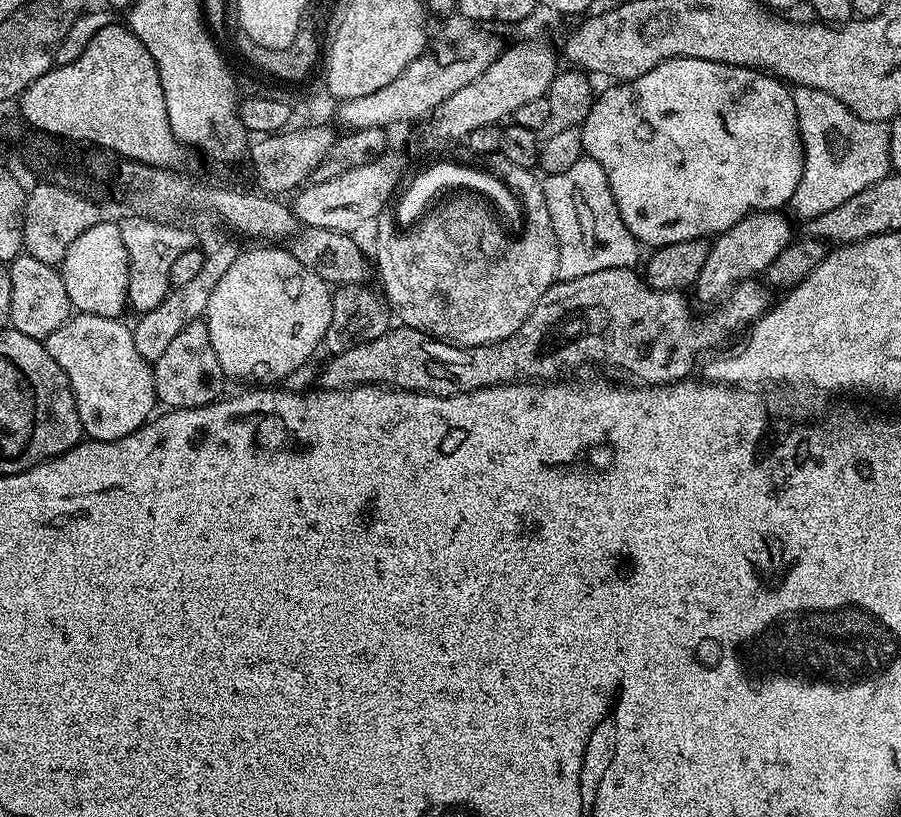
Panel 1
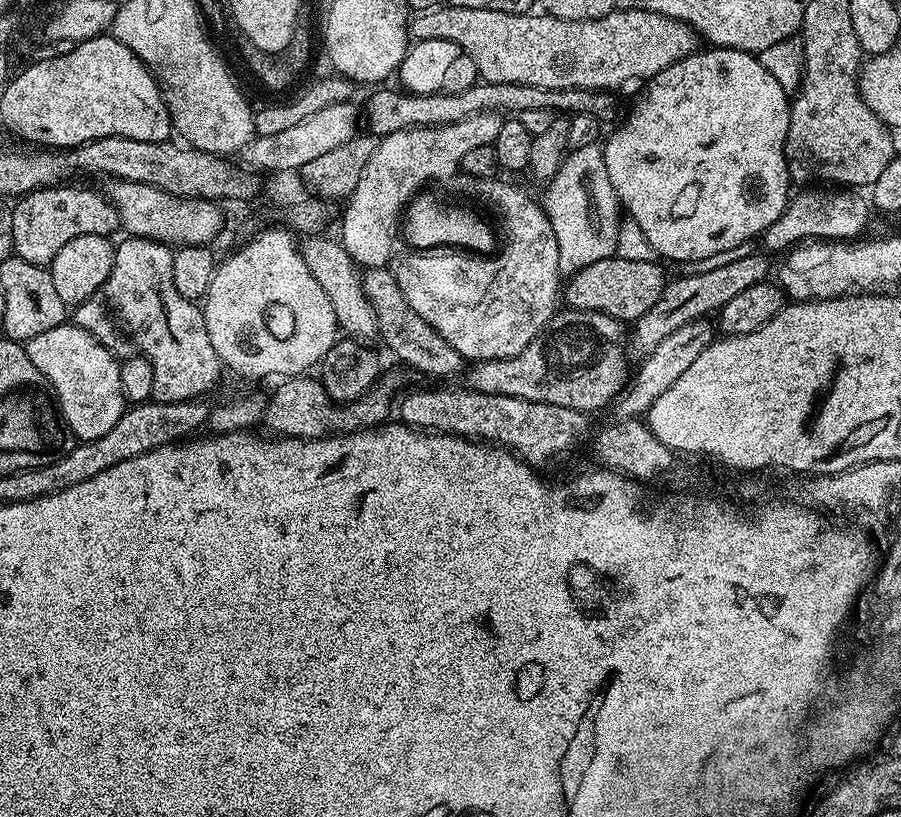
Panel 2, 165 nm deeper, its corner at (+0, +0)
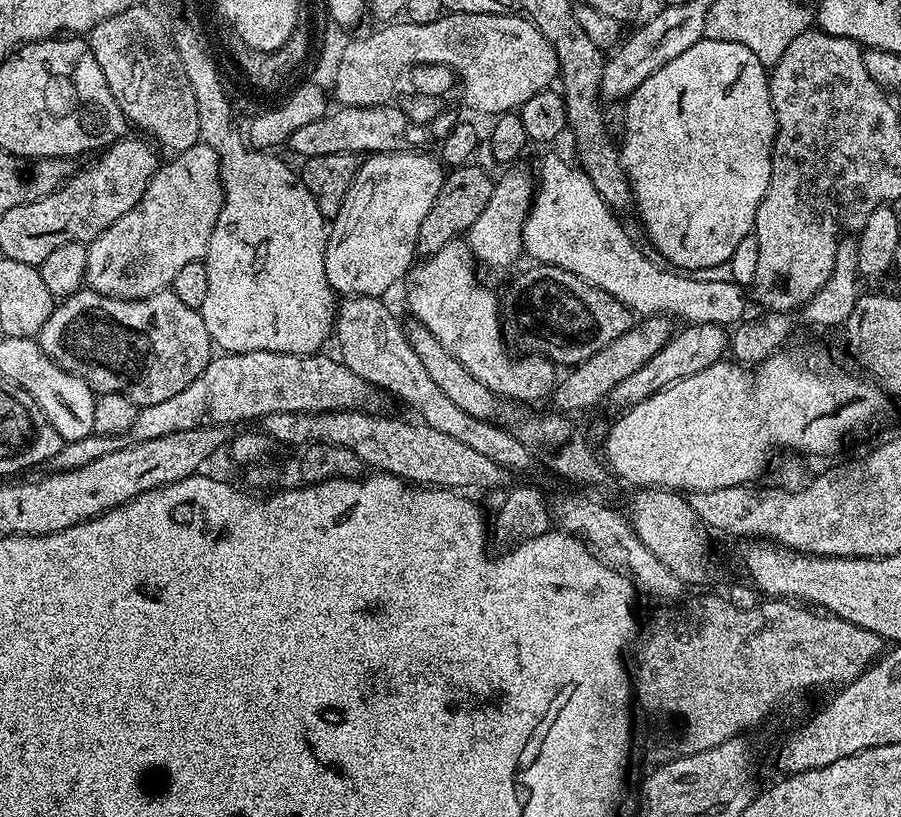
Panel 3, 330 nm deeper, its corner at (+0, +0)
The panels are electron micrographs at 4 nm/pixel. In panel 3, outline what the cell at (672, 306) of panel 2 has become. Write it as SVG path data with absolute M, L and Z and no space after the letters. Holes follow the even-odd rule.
M664 314L645 315L637 319L632 328L622 334L622 338L614 338L610 346L602 346L602 350L575 365L569 371L572 373L565 380L563 377L554 389L554 401L557 404L555 407L561 413L573 414L572 412L580 412L583 408L594 407L599 400L601 403L608 397L610 390L618 386L618 382L630 378L634 370L646 366L646 362L650 362L650 358L654 358L654 354L658 354L658 350L662 350L662 346L666 346L666 342L672 339L674 328L668 325L668 321L669 317Z

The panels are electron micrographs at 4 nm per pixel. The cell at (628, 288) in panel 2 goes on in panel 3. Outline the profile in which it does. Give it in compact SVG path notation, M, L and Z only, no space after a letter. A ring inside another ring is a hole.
M533 263L512 285L508 293L502 296L502 331L509 341L520 344L525 340L529 346L536 342L546 342L546 351L543 355L554 354L560 358L560 366L575 366L590 358L602 346L610 346L614 338L622 338L626 330L630 330L634 323L634 313L618 298L606 294L606 290L595 288L578 274L567 272L553 264Z

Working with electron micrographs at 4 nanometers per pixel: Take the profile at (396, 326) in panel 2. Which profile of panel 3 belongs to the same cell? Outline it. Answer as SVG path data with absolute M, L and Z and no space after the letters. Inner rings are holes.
M412 322L412 325L407 325L406 335L410 346L414 346L414 354L418 354L426 374L430 374L430 378L434 378L434 386L438 386L438 390L442 390L442 394L446 394L446 398L450 398L450 402L454 402L454 406L458 406L458 410L466 410L466 414L470 414L474 418L488 420L491 424L498 424L500 427L508 429L509 432L516 435L518 442L531 448L533 453L547 458L558 448L558 444L572 440L581 432L576 424L572 425L568 421L571 419L567 415L561 414L559 411L531 412L528 409L531 407L509 400L506 396L500 396L482 382L478 382L478 378L474 378L474 374L470 374L470 370L466 370L462 366L462 362L458 362L458 358L454 358L454 354L447 351L446 346L442 346L442 342L438 342L438 338L434 338L434 334L430 334L430 330L426 330L424 324Z

